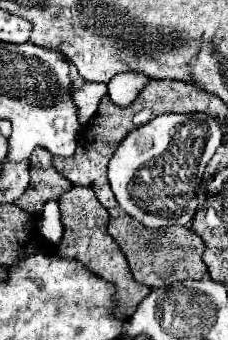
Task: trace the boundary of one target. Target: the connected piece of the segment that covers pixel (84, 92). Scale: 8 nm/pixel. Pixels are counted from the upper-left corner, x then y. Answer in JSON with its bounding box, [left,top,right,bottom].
[75,82,107,124]

